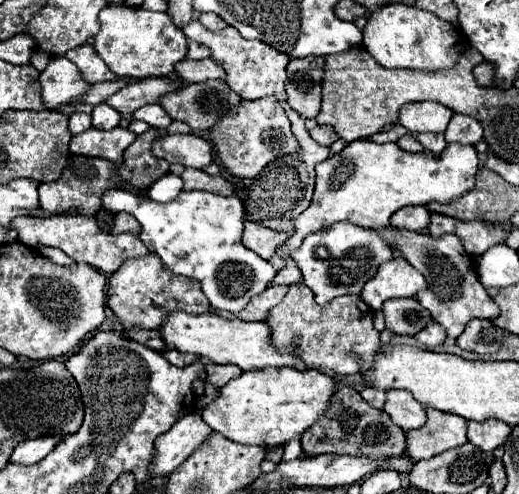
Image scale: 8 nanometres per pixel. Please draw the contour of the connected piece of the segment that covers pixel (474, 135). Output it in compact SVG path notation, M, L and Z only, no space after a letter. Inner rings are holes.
M455 113L449 121L449 127L445 129L445 141L447 143L461 143L461 145L475 145L481 141L483 129L477 119L471 119L469 115Z

